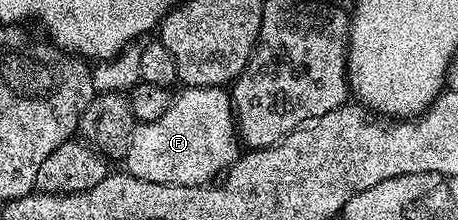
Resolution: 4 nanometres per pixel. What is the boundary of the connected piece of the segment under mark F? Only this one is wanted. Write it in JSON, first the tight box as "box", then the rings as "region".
{"box":[126,86,242,186],"region":[[[190,86],[181,91],[162,117],[134,128],[126,159],[132,178],[158,184],[207,186],[240,157],[242,143],[229,91],[219,86]]]}

